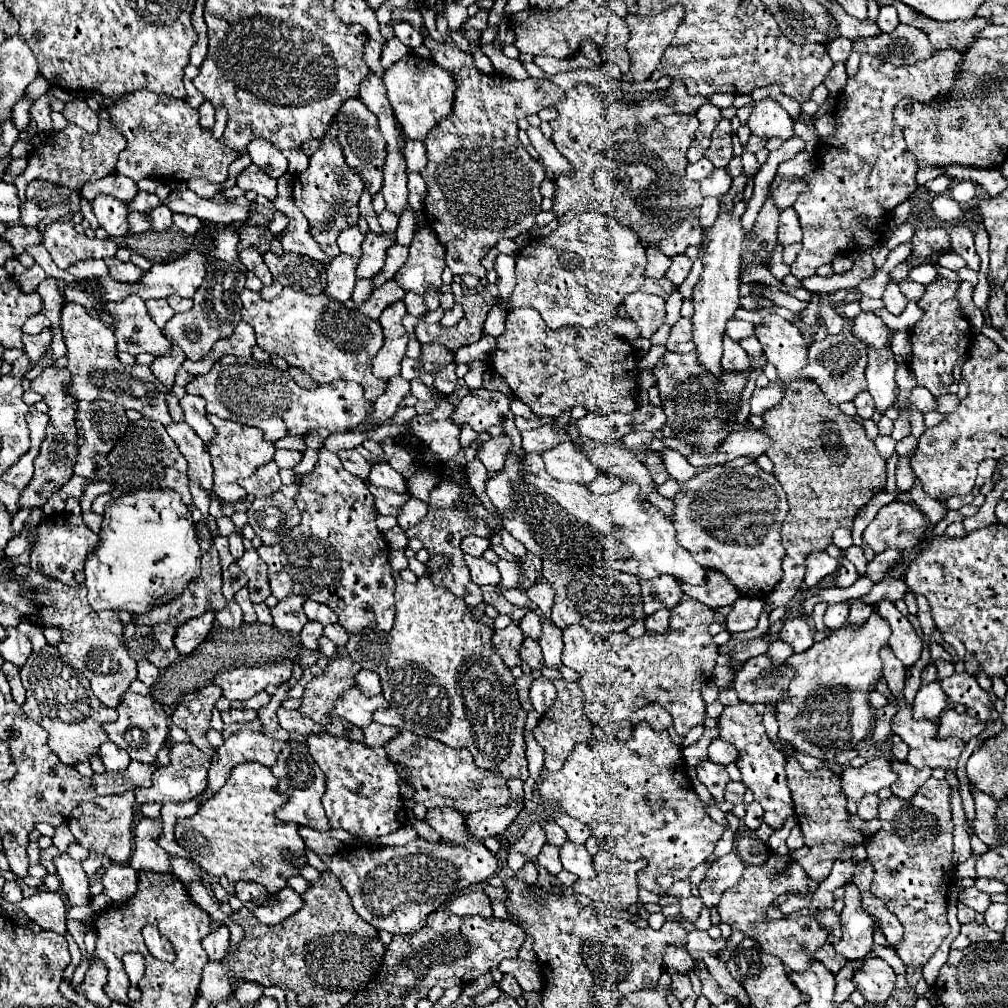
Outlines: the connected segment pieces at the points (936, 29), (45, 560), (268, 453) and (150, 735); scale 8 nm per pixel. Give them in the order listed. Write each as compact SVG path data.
M893 3L893 5L899 11L901 23L919 27L929 33L929 41L933 43L935 49L955 49L965 53L977 41L977 35L987 25L991 25L991 19L981 19L981 17L973 17L969 21L941 23L941 21L925 19L925 15L917 15L917 11L909 11L909 7L905 7L903 3Z
M59 513L59 515L49 515L41 521L39 533L37 533L37 543L31 551L29 557L29 567L33 571L39 571L51 579L57 579L69 587L79 587L75 581L75 571L85 567L85 561L93 547L99 543L99 537L83 523L79 515L69 515L69 513Z
M209 415L207 419L215 425L215 431L217 431L215 439L207 445L211 463L215 469L213 471L213 481L215 481L213 491L225 503L241 501L245 497L245 489L239 485L239 479L251 477L261 465L267 465L269 461L273 461L275 445L273 445L273 441L265 441L263 431L257 427L249 427L249 425L235 423L235 421L225 421L217 415Z
M127 691L125 697L121 699L117 713L119 713L117 721L105 723L105 731L109 739L121 749L125 749L131 755L131 759L139 763L153 763L157 759L157 751L163 747L163 743L169 737L169 723L167 723L167 715L163 707L153 697Z

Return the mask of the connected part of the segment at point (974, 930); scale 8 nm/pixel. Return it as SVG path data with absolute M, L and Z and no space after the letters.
M973 921L973 923L961 925L961 933L959 933L959 937L951 943L951 947L953 947L953 949L965 949L969 943L977 943L977 941L1001 941L1001 939L1003 939L1003 933L995 933L995 931L991 931L989 927L977 925L977 923Z

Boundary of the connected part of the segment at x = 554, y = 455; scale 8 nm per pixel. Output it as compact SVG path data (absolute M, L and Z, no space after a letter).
M561 443L553 451L543 453L545 467L549 475L561 481L573 483L591 483L599 477L599 469L589 461L589 457L575 443Z

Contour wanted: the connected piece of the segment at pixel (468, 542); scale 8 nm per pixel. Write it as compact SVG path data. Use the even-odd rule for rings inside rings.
M469 535L461 541L461 549L473 557L481 557L483 551L491 545L489 537L475 537L475 535Z

